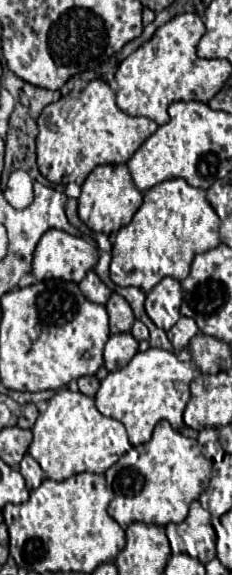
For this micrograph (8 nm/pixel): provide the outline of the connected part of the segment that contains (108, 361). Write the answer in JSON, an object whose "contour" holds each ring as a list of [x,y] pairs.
{"contour":[[[131,333],[111,335],[105,345],[105,367],[107,371],[123,369],[137,353],[137,341]]]}

